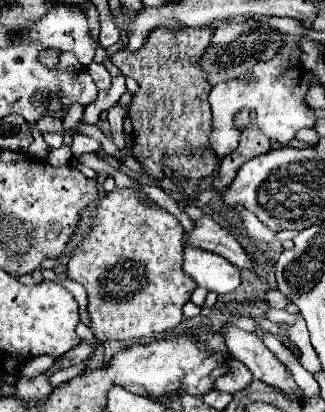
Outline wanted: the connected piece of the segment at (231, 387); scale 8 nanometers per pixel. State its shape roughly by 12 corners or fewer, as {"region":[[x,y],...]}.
{"region":[[227,358],[229,372],[215,380],[215,390],[235,394],[249,386],[253,374]]}

